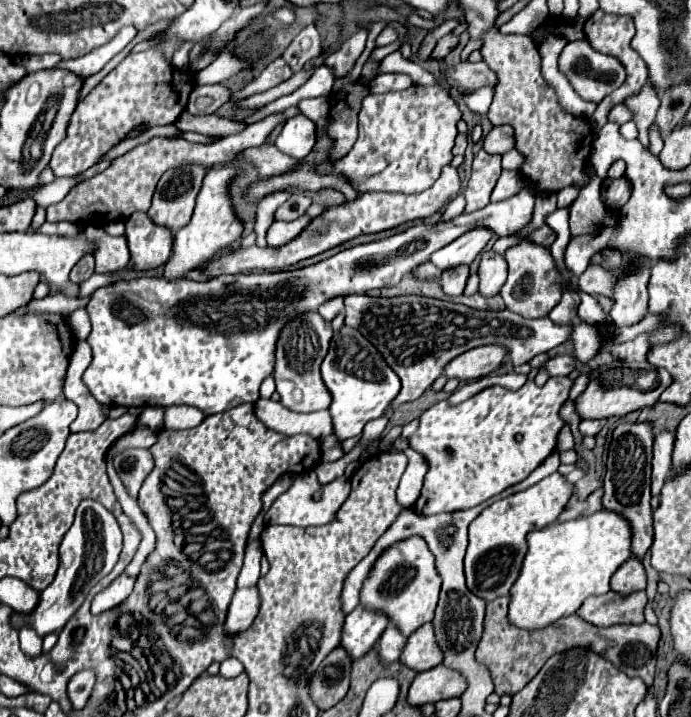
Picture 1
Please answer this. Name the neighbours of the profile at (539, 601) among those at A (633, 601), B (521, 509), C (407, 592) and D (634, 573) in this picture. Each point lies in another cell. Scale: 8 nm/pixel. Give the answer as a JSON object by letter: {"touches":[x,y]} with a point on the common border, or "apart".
{"A":{"touches":[588,598]},"B":{"touches":[527,551]},"C":"apart","D":{"touches":[616,572]}}

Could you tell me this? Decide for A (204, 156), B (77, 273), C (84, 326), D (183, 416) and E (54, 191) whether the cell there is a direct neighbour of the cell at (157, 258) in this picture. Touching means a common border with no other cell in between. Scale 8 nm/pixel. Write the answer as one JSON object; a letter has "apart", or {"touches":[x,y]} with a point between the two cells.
{"A":{"touches":[135,212]},"B":"apart","C":"apart","D":"apart","E":"apart"}

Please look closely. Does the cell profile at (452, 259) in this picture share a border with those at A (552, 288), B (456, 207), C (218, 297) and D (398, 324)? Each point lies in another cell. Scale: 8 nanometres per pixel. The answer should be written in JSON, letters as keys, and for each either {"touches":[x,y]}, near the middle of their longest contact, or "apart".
{"A":"apart","B":"apart","C":{"touches":[462,235]},"D":"apart"}

